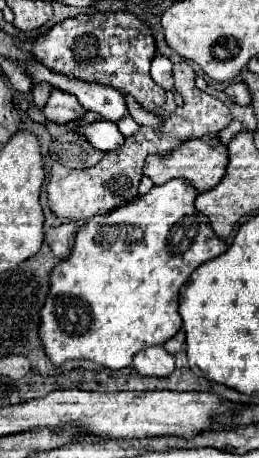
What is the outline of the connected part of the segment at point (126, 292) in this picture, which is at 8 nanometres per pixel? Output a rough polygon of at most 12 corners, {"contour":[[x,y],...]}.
{"contour":[[185,180],[91,218],[51,274],[53,364],[131,366],[223,254]]}

